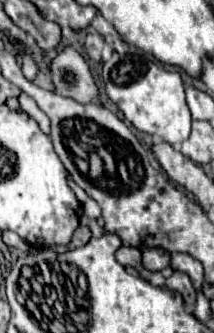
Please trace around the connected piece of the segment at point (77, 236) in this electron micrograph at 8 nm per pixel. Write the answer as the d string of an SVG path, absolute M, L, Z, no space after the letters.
M80 225L74 232L74 235L72 237L72 241L70 242L70 244L64 247L56 246L56 249L55 247L51 249L58 253L67 252L68 250L73 250L74 248L83 246L90 240L91 236L92 236L92 233L90 229L87 226Z

